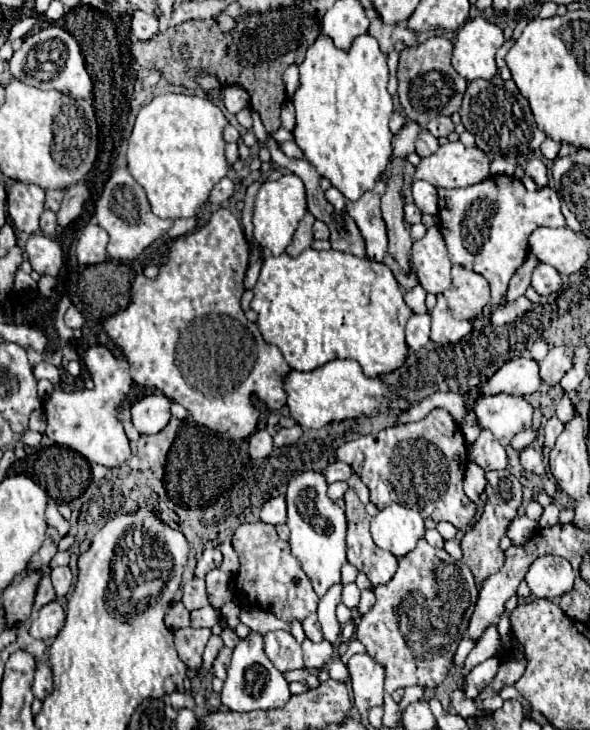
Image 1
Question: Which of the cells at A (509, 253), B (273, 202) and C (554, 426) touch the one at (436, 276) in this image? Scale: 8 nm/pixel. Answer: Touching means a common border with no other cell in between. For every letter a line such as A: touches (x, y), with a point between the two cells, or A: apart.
A: touches (445, 244)
B: apart
C: apart

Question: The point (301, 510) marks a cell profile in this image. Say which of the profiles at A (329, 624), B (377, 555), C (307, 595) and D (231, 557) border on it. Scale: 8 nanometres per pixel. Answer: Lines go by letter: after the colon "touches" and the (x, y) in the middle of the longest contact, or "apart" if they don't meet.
A: touches (328, 589)
B: touches (345, 535)
C: touches (303, 570)
D: apart

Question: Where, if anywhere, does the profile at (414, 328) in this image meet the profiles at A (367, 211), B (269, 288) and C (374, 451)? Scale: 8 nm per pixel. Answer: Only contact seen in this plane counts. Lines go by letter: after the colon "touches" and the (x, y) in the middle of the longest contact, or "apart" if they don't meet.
A: apart
B: touches (404, 336)
C: apart

